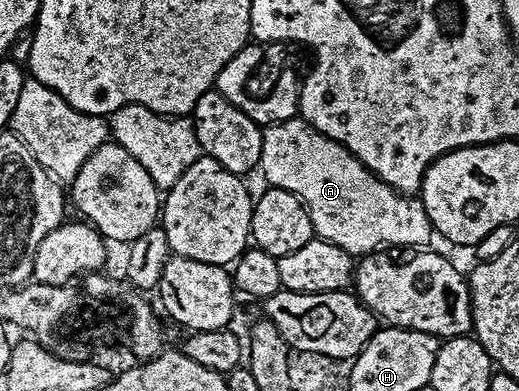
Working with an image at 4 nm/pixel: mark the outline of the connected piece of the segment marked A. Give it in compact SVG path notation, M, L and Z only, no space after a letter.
M297 117L284 123L273 123L263 128L262 153L259 170L264 171L265 184L268 187L286 189L304 201L310 213L312 230L327 243L338 245L353 257L363 257L371 251L381 249L424 249L434 239L432 222L424 211L424 204L419 198L401 195L390 185L376 178L367 167L363 167L340 143L326 138L320 131L313 129L309 123Z

